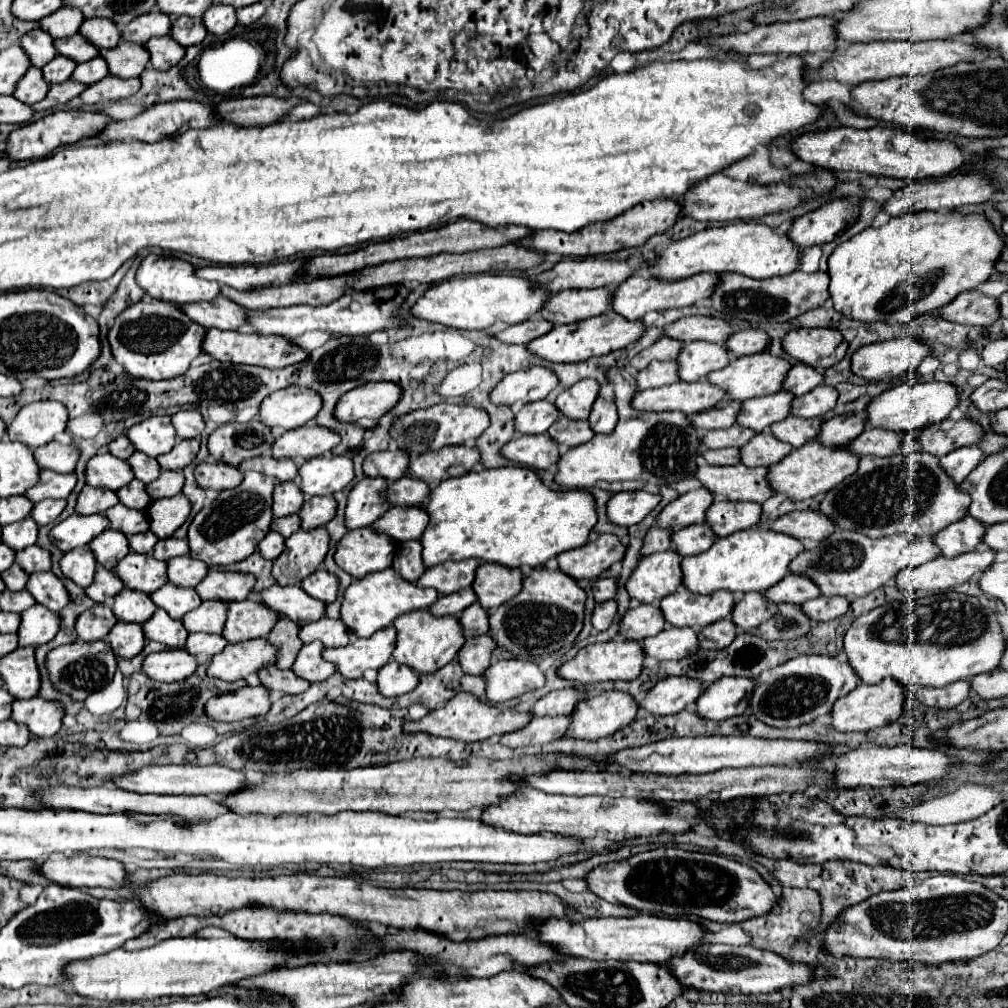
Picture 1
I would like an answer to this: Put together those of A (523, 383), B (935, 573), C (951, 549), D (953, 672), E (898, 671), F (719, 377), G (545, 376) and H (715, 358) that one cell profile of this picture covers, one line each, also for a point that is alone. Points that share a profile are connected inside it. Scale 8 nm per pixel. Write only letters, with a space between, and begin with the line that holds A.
A G
B
C
D E
F
H

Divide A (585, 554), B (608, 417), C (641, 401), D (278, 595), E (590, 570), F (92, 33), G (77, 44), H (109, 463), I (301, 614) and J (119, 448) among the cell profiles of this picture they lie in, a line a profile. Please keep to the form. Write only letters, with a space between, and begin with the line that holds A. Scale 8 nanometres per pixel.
A E
B
C
D I
F
G
H
J

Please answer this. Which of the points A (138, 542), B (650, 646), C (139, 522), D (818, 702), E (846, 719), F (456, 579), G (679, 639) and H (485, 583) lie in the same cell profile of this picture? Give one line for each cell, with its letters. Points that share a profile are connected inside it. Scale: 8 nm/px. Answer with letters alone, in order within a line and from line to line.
A
B G
C
D
E
F
H

